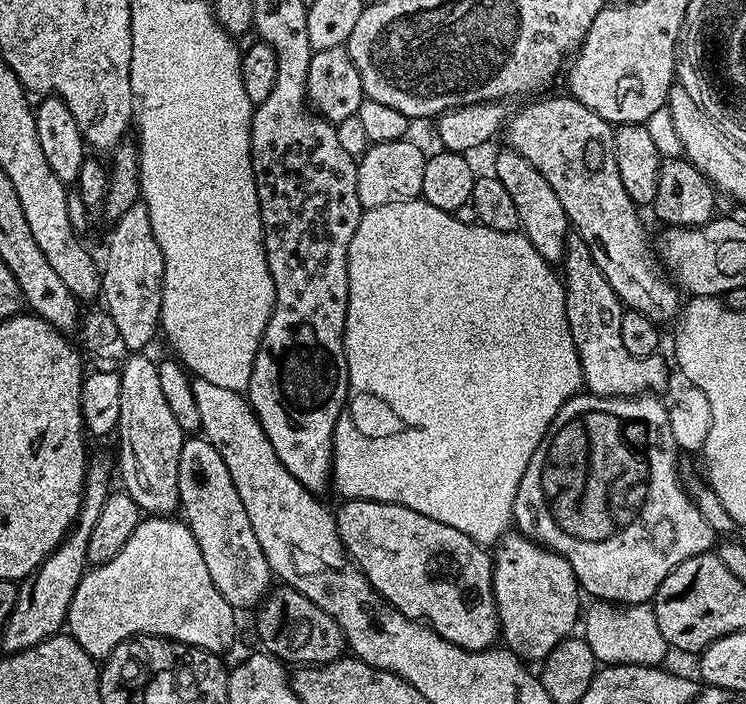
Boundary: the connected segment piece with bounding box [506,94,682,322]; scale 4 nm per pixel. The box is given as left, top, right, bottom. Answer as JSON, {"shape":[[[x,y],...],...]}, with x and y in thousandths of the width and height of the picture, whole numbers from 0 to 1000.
{"shape":[[[755,135],[718,142],[688,170],[685,166],[678,176],[680,209],[700,219],[737,259],[753,298],[759,298],[763,320],[791,349],[802,384],[807,384],[838,439],[858,442],[878,457],[905,456],[914,438],[913,416],[905,402],[893,396],[877,347],[869,342],[869,330],[858,314],[859,297],[839,276],[834,253],[828,253],[822,178],[765,135]]]}

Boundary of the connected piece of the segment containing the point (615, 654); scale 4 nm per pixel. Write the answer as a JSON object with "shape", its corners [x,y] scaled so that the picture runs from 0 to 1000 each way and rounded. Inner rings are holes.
{"shape":[[[869,858],[843,859],[820,869],[812,861],[799,861],[784,871],[786,889],[780,898],[782,908],[808,945],[818,943],[863,943],[881,947],[890,940],[895,919],[887,898],[882,892],[878,865]]]}

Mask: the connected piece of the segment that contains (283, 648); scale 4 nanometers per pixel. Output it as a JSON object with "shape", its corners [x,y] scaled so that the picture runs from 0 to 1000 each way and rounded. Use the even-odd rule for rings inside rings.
{"shape":[[[385,832],[366,834],[354,848],[343,872],[347,919],[382,945],[441,943],[462,930],[464,916],[458,889],[453,889],[453,884],[448,884],[448,878],[442,878],[437,866],[421,861],[421,855],[416,855],[416,849],[410,849],[399,838]]]}

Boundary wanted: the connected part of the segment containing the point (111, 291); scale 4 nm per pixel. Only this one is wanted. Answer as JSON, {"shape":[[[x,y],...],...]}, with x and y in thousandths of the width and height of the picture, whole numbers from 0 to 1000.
{"shape":[[[182,286],[150,321],[145,338],[142,372],[135,385],[135,425],[139,439],[155,460],[160,487],[174,500],[192,499],[213,470],[216,406],[220,399],[221,368],[205,335],[200,300],[192,286]]]}

